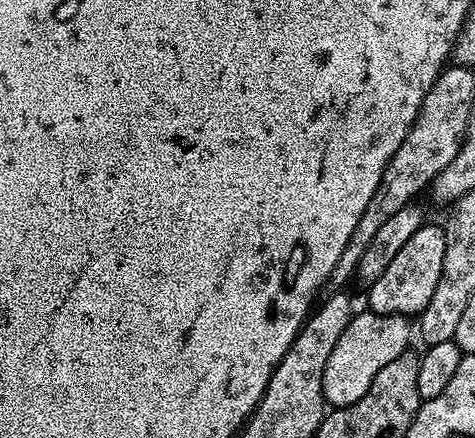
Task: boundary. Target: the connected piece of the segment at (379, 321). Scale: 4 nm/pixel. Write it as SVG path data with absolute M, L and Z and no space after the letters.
M369 310L355 314L348 322L344 334L340 334L340 342L336 342L336 347L332 349L332 354L328 357L328 366L324 366L322 393L327 405L331 409L336 409L348 406L352 402L360 402L360 398L368 394L368 386L372 386L372 378L376 378L376 374L380 374L380 370L384 370L388 362L400 358L400 354L404 354L411 347L410 332L412 336L411 321L404 316L381 316Z

